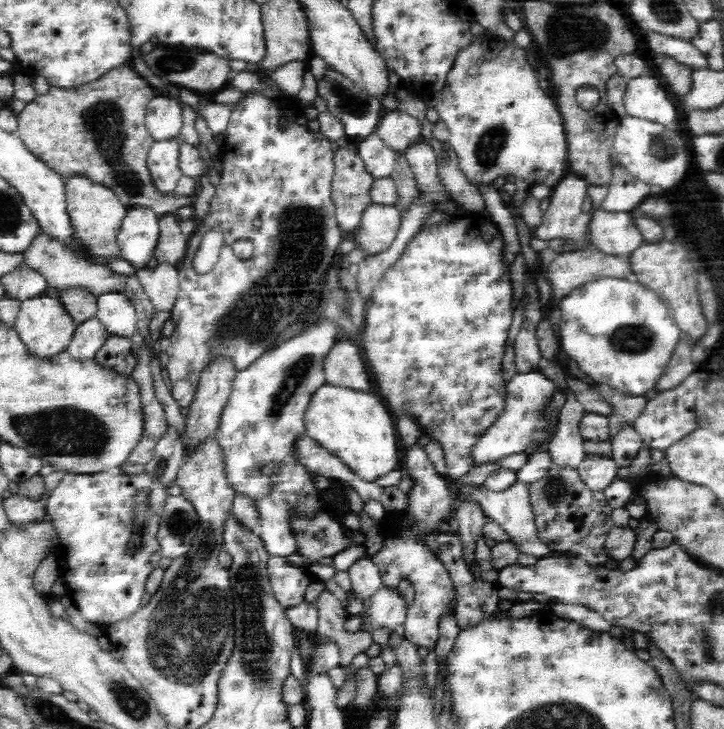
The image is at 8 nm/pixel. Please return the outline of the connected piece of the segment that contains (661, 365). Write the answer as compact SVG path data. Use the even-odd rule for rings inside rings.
M600 278L585 283L564 297L559 309L562 316L559 350L566 354L568 360L574 360L595 383L606 384L631 396L643 396L655 388L656 379L664 372L682 337L660 298L642 284L632 284L624 278Z

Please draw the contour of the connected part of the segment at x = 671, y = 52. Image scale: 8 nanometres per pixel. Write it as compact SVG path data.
M646 30L644 38L646 38L650 50L654 50L654 52L662 52L662 54L671 56L676 62L685 64L692 69L707 67L707 60L704 58L704 54L691 41L658 34L652 30Z

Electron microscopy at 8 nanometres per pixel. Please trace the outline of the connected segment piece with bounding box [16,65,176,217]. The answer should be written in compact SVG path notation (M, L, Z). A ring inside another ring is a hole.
M124 65L110 69L104 76L82 86L52 86L46 94L36 95L36 98L17 114L16 133L36 158L46 162L61 176L64 184L72 175L84 174L92 181L107 186L127 208L140 205L152 209L158 217L166 213L174 214L174 202L170 204L166 195L154 187L151 172L147 167L149 148L154 142L145 126L148 103L156 96L152 87L146 80L142 80L142 75L138 76L132 68Z

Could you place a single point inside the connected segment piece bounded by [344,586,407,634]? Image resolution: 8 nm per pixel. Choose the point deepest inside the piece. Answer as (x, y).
(387, 610)

